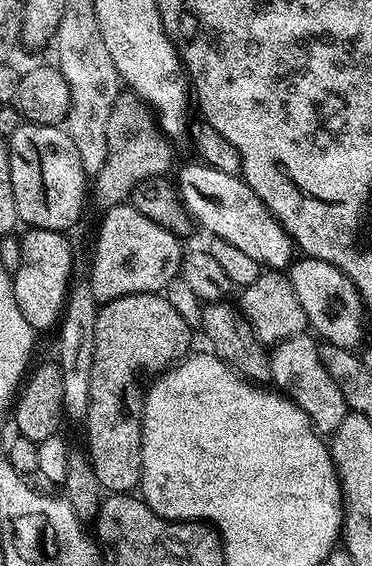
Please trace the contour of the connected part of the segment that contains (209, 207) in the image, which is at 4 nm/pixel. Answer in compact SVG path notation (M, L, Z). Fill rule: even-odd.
M204 163L196 164L187 166L181 173L181 181L179 180L181 198L196 224L200 228L202 225L209 232L209 235L232 243L234 247L239 247L239 251L251 255L251 259L258 261L266 270L288 270L295 257L295 244L277 217L261 202L259 195L255 195L255 191L251 191L249 184L241 177L232 177Z

